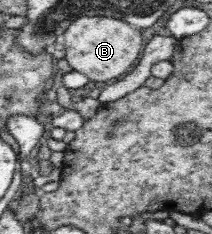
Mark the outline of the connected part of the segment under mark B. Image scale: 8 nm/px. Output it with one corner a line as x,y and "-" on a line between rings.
82,16
76,18
64,32
65,60
67,60
72,70
85,74
91,80
98,81
102,85
113,82
124,72
129,72
133,62
137,62
139,52
143,50
143,32
136,29
124,20
108,16

